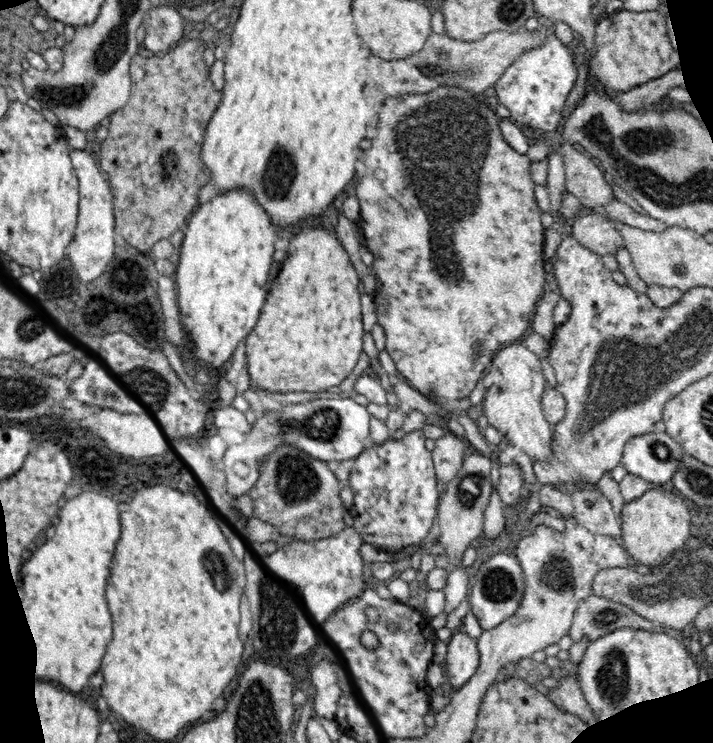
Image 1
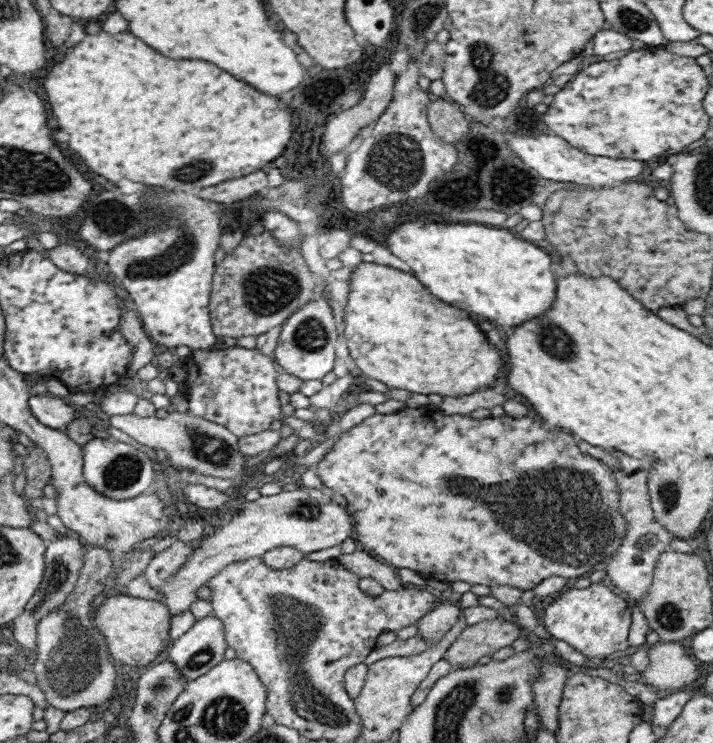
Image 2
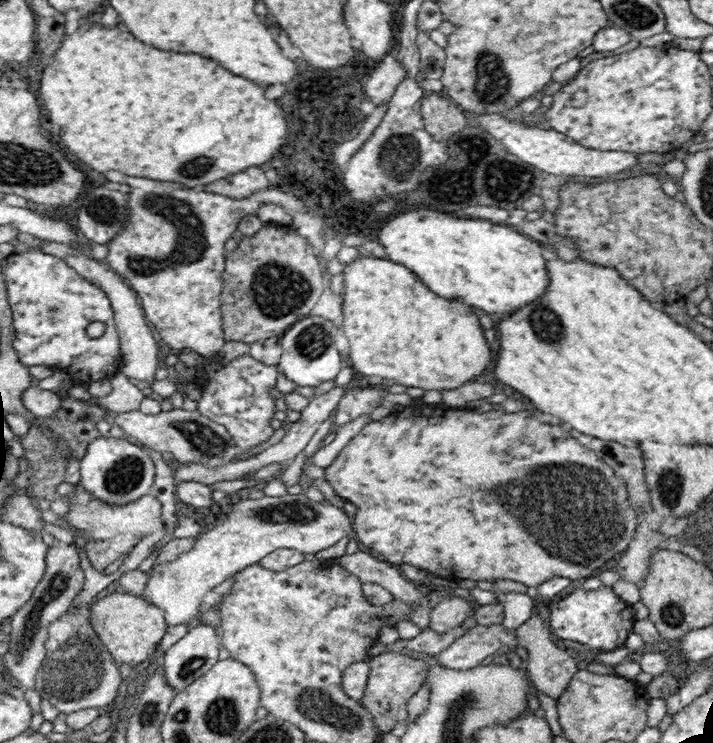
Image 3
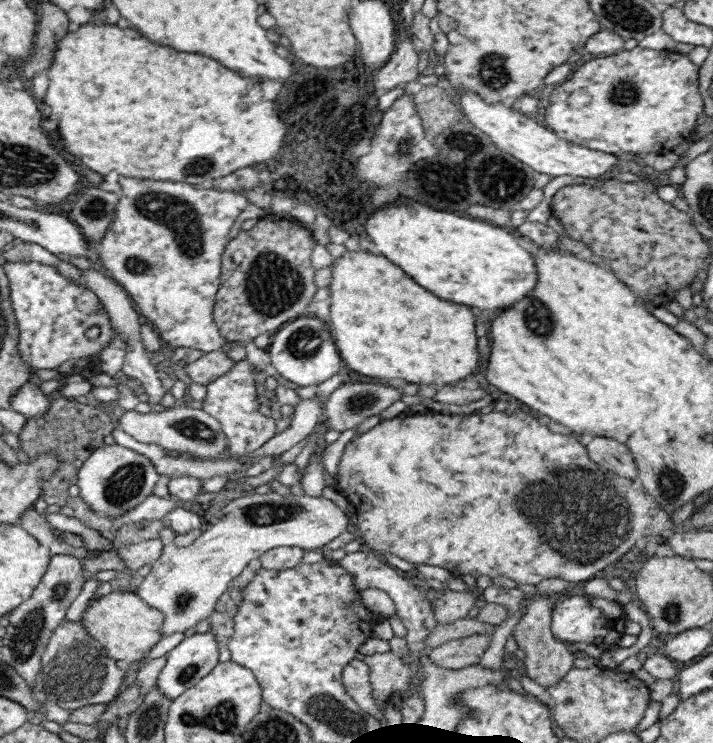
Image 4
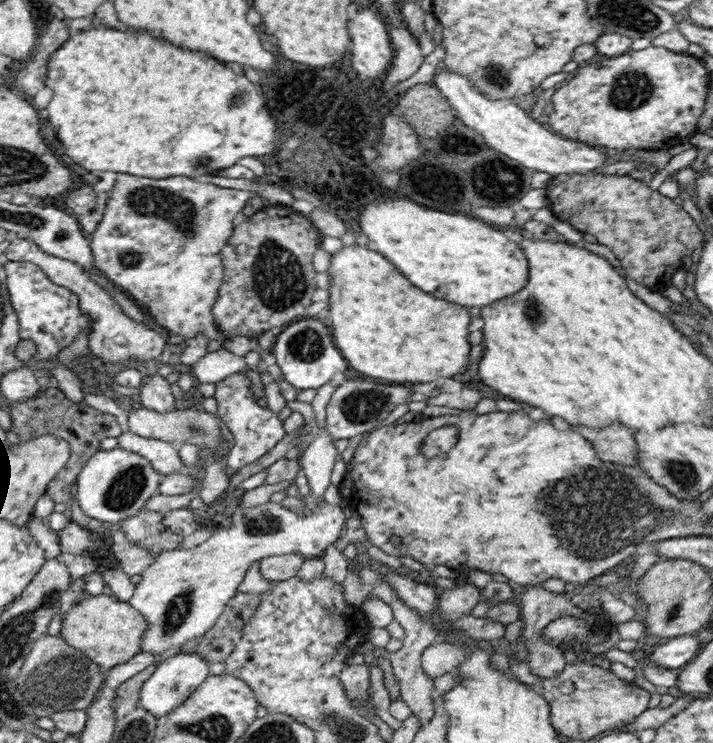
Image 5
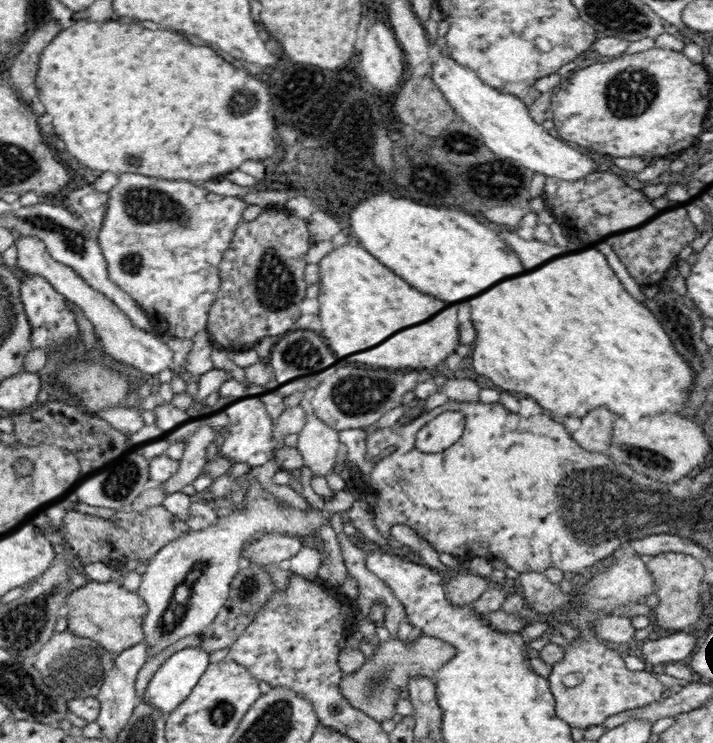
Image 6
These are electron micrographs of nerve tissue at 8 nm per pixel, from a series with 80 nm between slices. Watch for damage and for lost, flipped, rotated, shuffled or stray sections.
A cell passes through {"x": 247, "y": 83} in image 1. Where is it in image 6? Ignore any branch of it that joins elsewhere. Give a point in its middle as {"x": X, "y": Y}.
{"x": 559, "y": 327}

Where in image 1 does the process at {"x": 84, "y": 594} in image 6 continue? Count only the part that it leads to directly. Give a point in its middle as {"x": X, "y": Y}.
{"x": 656, "y": 525}

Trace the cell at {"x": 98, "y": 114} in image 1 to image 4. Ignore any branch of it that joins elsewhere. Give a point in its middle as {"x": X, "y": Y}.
{"x": 710, "y": 197}

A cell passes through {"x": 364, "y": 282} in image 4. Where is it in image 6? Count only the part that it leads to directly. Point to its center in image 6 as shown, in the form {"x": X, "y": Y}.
{"x": 382, "y": 330}

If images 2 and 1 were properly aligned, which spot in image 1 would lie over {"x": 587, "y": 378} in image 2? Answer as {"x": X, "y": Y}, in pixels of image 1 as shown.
{"x": 299, "y": 146}

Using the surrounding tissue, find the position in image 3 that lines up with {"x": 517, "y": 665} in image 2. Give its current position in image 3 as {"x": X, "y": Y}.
{"x": 522, "y": 666}

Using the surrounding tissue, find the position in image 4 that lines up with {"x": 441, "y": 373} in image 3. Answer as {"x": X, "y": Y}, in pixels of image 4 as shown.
{"x": 441, "y": 376}

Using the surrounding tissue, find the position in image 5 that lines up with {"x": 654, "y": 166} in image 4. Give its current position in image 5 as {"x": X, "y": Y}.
{"x": 656, "y": 163}

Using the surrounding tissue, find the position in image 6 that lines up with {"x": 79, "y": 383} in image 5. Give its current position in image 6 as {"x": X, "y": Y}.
{"x": 86, "y": 399}

